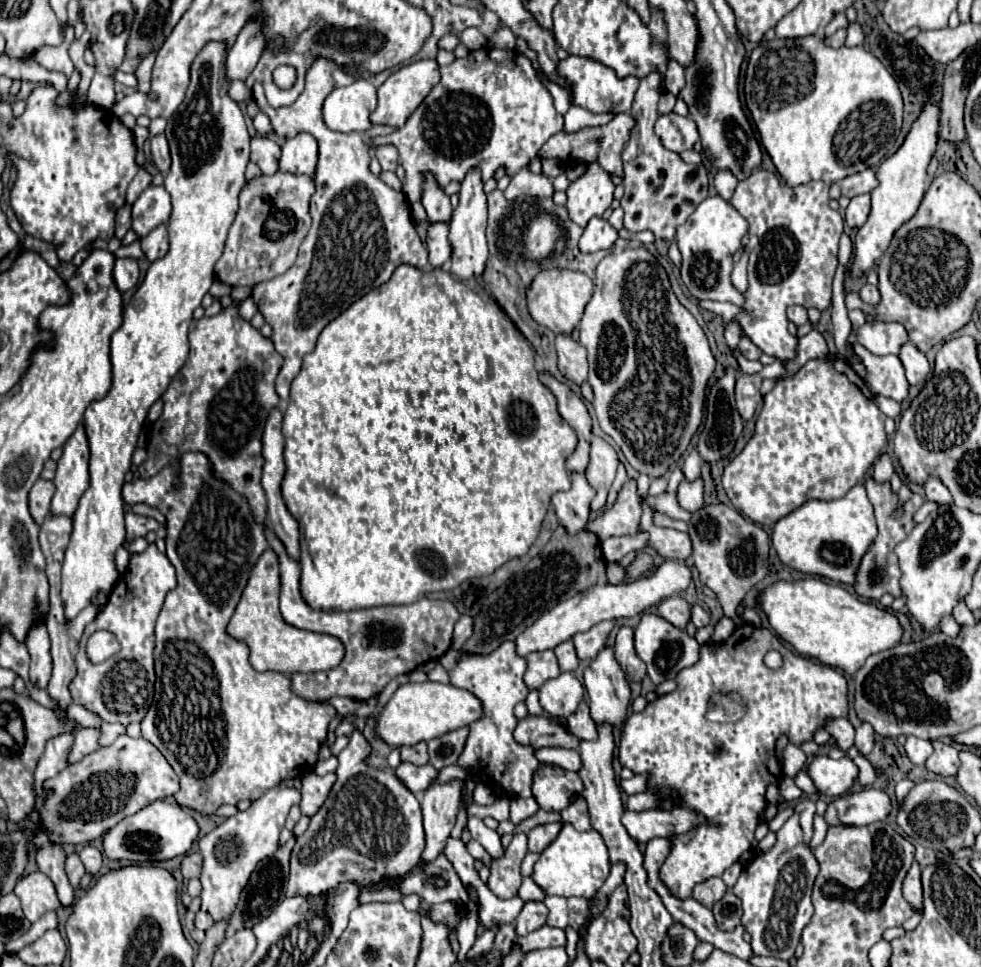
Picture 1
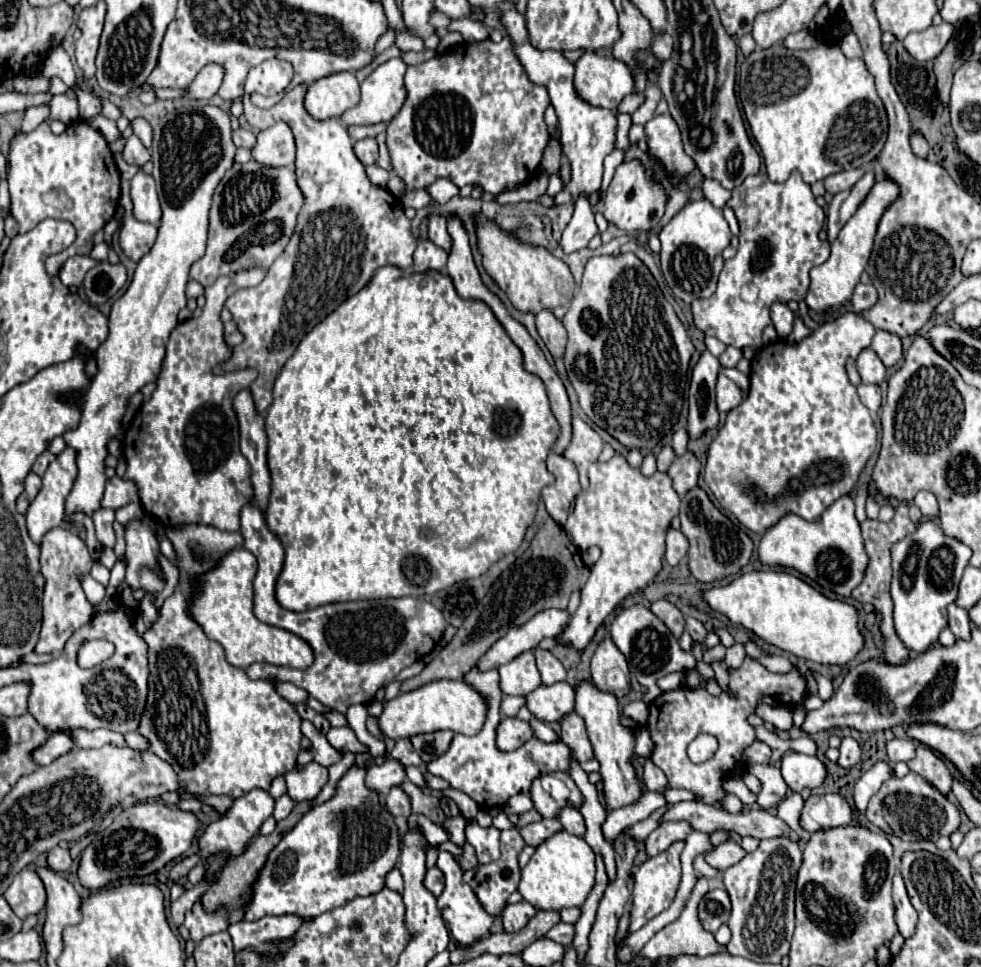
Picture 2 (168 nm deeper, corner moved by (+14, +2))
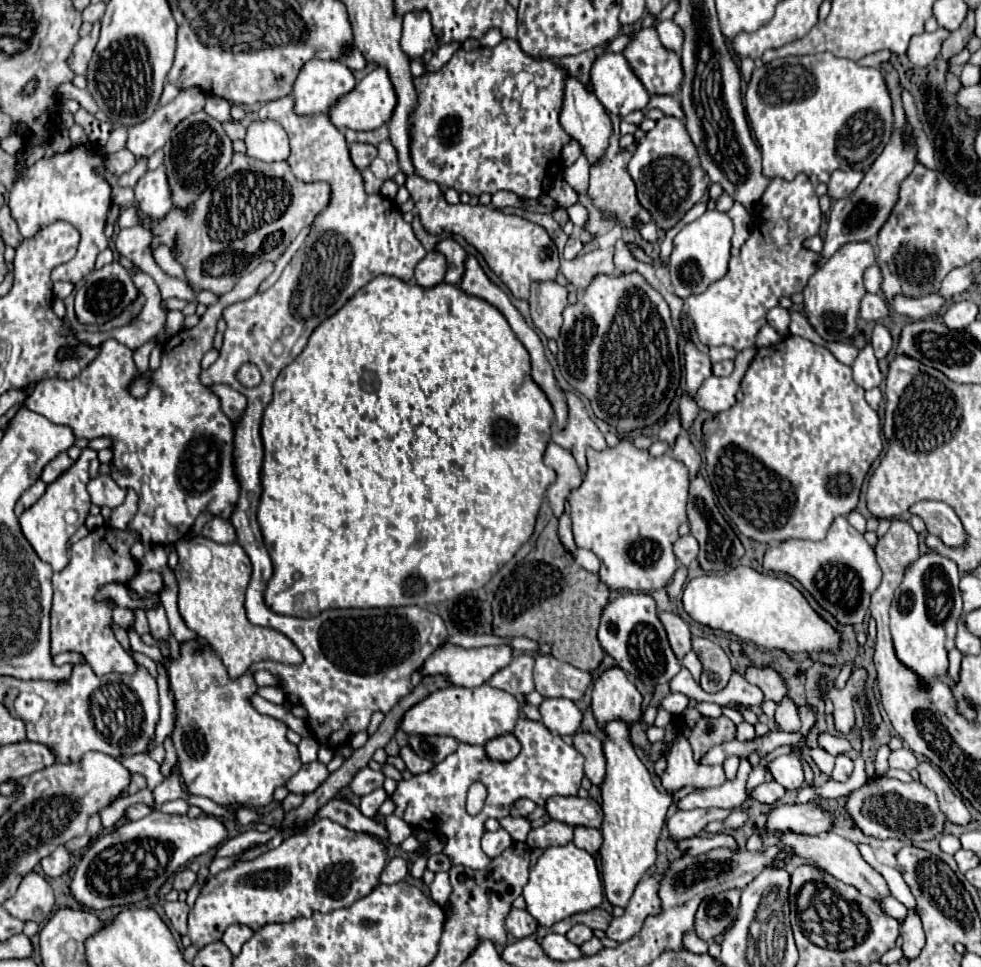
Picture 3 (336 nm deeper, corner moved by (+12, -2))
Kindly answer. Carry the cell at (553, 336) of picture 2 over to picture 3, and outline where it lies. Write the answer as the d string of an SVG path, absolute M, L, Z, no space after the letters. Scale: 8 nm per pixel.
M533 282L531 284L531 318L533 324L547 336L557 340L563 324L563 310L567 306L567 288L557 282Z

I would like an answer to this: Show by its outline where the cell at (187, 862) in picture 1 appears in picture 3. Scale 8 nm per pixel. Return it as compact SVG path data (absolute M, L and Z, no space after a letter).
M183 868L181 872L177 872L175 874L175 880L173 880L173 886L175 886L175 890L189 890L193 884L195 884L195 880L197 880L197 874L191 870L191 868Z

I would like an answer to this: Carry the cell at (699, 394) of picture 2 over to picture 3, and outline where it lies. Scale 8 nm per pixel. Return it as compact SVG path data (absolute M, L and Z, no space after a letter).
M691 342L685 346L685 376L687 376L687 394L695 400L701 384L713 376L711 358L699 352Z

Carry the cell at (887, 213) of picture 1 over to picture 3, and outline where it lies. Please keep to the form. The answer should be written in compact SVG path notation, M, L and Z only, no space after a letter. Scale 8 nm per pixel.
M847 242L843 244L807 282L805 296L805 312L809 324L825 338L835 342L849 342L857 332L857 316L859 302L865 294L863 272L875 264L875 248L869 242Z

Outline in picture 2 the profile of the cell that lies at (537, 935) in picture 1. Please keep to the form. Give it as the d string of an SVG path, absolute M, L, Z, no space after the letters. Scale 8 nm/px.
M559 922L545 934L545 938L551 938L563 946L571 946L573 936L575 936L575 924L565 924L565 922Z

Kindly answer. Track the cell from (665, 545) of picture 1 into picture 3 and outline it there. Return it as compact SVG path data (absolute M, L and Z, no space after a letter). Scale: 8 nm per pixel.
M687 534L687 536L681 536L675 542L673 550L675 550L675 556L677 556L677 560L679 560L681 566L691 566L697 560L699 546L697 546L697 540L691 534Z

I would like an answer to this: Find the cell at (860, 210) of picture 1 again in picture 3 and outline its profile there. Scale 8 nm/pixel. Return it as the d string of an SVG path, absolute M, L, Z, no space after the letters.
M893 132L891 142L885 146L885 150L879 154L879 158L873 162L861 184L845 198L837 200L829 212L829 226L825 236L825 246L821 250L821 264L831 258L843 244L847 242L859 242L859 240L873 240L879 232L879 226L887 220L887 214L891 212L891 206L895 206L895 190L899 190L899 182L911 172L911 166L915 164L915 144L911 138L909 148L903 146L901 134Z

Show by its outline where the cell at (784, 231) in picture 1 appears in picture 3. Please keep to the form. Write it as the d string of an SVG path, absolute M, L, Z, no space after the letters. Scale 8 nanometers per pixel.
M799 174L791 182L773 178L761 196L757 224L741 246L741 254L731 258L727 274L711 284L707 292L687 300L687 312L699 340L705 346L725 344L735 350L755 348L755 336L767 324L767 312L779 304L779 298L803 292L809 276L819 268L821 254L805 246L805 240L819 234L819 228L821 210L807 176Z

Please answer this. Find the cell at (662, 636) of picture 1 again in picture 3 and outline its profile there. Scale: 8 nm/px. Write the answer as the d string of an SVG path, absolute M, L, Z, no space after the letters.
M625 592L609 602L601 614L599 624L599 642L603 650L613 656L613 660L633 678L641 680L647 686L669 682L679 670L681 662L673 654L665 628L657 618L655 600L649 594Z

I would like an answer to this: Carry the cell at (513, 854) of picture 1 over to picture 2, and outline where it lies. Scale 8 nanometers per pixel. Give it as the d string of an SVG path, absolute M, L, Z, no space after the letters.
M503 830L501 832L501 858L495 862L489 862L489 864L481 864L463 874L465 882L473 888L473 892L477 894L477 900L481 902L481 906L485 908L487 914L501 916L501 912L507 906L507 898L517 890L517 884L521 880L519 854L523 848L525 848L525 840L521 838L521 834L513 834L513 830Z

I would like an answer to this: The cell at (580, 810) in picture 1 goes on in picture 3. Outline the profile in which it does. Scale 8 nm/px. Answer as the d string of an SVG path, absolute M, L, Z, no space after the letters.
M577 826L575 828L575 838L573 838L577 848L587 850L589 854L599 852L601 848L601 832L597 828L585 828L585 826Z

